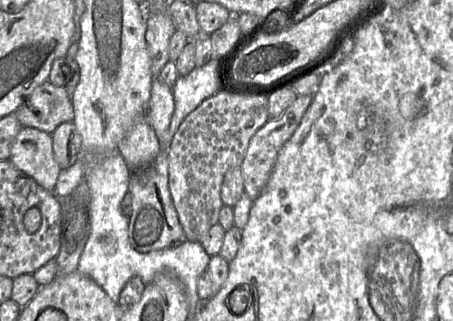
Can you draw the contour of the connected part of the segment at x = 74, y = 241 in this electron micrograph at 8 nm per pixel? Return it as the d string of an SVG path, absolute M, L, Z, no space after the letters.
M84 179L69 195L59 198L61 233L60 249L55 258L57 275L77 270L91 231L90 202L90 189Z

